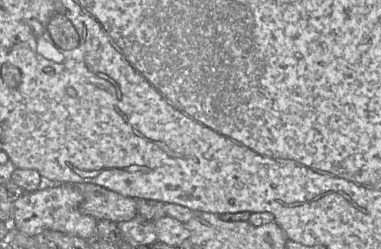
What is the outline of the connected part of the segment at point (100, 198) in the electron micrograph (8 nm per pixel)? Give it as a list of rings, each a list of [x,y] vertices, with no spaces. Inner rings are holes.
[[[65,184],[73,185],[83,195],[83,202],[80,209],[83,213],[90,215],[99,220],[110,220],[115,223],[129,221],[138,215],[136,200],[123,196],[117,192],[98,186],[95,184]]]

